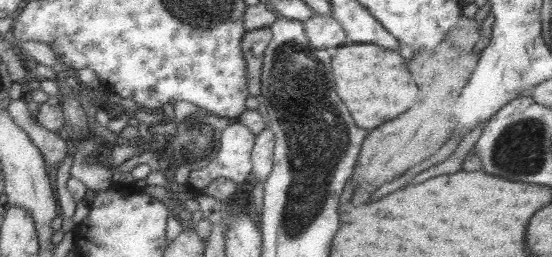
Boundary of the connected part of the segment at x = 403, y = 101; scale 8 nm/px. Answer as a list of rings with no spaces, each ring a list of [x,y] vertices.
[[[347,42],[333,50],[331,58],[334,90],[360,128],[370,130],[386,120],[396,118],[410,108],[418,96],[418,90],[406,68],[406,60],[396,50],[382,49],[374,44]]]

